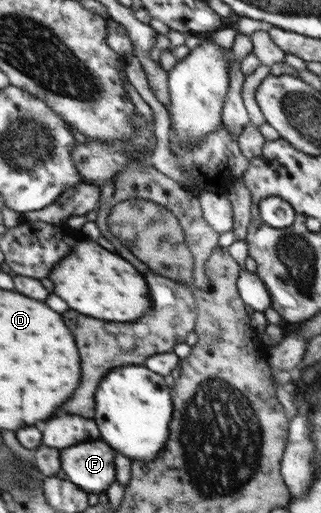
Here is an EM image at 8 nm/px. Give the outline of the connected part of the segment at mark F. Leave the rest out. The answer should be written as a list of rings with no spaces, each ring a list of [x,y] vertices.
[[[102,439],[62,451],[64,475],[88,493],[108,492],[117,480],[115,459],[115,449]]]

